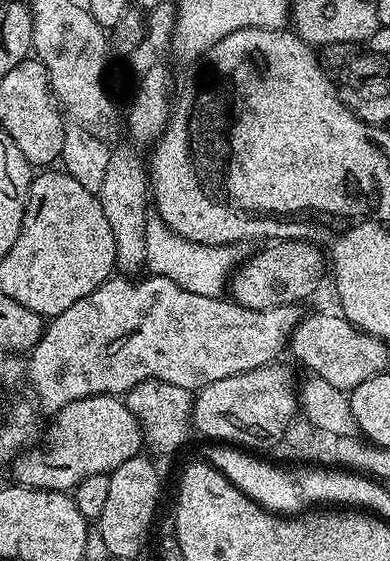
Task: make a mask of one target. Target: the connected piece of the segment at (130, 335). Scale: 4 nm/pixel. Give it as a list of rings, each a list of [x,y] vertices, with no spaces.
[[[152,274],[137,282],[131,282],[128,276],[120,277],[124,278],[109,278],[93,294],[82,296],[82,300],[70,304],[66,312],[55,315],[45,325],[38,344],[32,347],[32,359],[29,357],[26,362],[26,378],[31,385],[32,382],[36,385],[39,405],[44,405],[49,412],[95,394],[127,395],[147,378],[166,380],[178,384],[178,388],[199,392],[211,382],[226,380],[226,376],[275,363],[283,350],[285,353],[292,329],[302,317],[299,305],[279,306],[273,310],[242,308],[231,300],[186,292],[186,288],[161,274]]]

